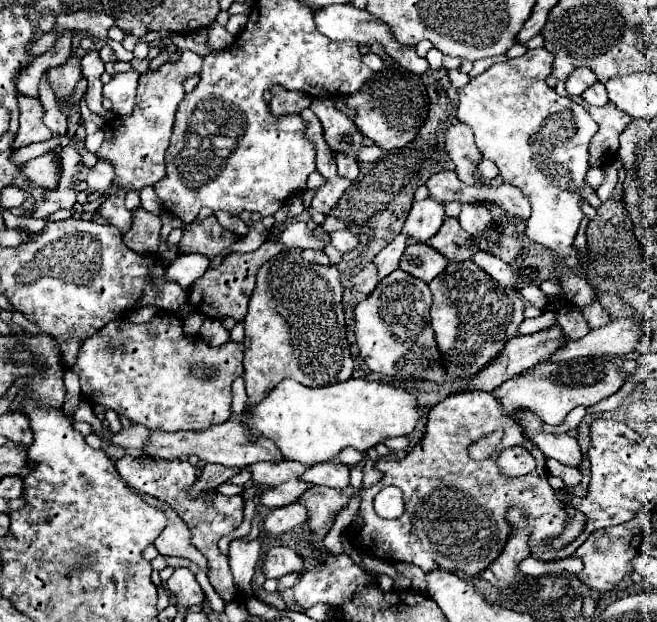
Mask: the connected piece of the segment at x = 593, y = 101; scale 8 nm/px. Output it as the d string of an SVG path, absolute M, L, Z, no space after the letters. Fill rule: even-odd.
M594 83L584 95L582 99L590 105L606 105L608 103L608 93L606 93L606 87L602 83Z

